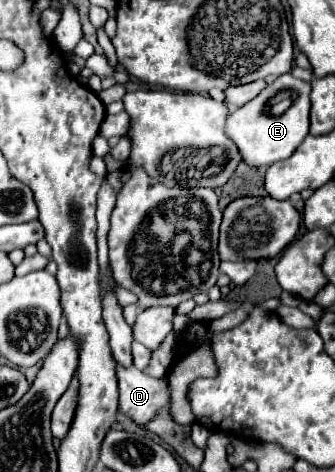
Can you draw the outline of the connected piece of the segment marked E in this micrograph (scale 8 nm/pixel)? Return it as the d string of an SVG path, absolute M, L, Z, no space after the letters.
M291 73L279 75L269 83L255 99L239 107L227 117L225 133L239 147L243 161L249 165L271 165L275 161L287 159L301 145L309 133L309 109L311 109L311 83L293 77Z

